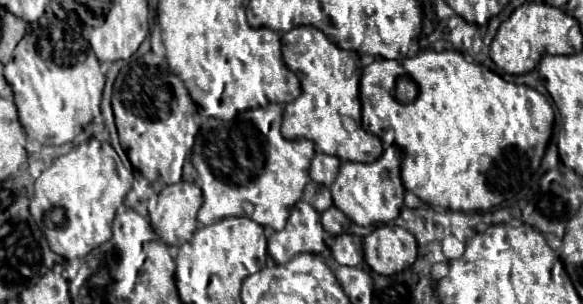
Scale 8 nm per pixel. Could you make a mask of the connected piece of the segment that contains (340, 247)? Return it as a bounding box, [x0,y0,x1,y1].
[331,233,363,265]

